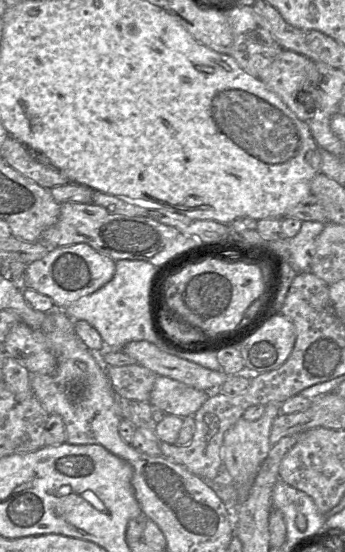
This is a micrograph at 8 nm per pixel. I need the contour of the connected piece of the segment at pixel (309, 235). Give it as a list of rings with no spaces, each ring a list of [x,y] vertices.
[[[302,221],[299,232],[289,242],[290,263],[297,272],[310,272],[312,246],[325,224],[317,221]]]

